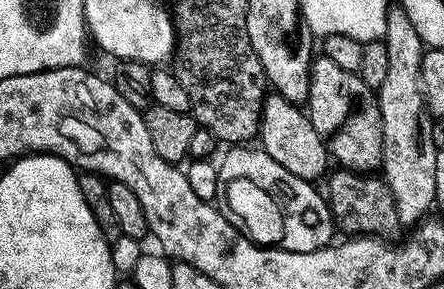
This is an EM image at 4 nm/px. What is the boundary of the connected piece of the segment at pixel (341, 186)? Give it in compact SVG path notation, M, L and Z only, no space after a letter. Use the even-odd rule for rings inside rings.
M345 168L334 170L326 178L326 183L328 182L326 197L337 227L341 231L345 230L345 235L348 236L395 239L397 237L395 234L402 229L402 223L398 216L398 204L394 204L394 192L390 192L388 183L383 177L372 172Z

